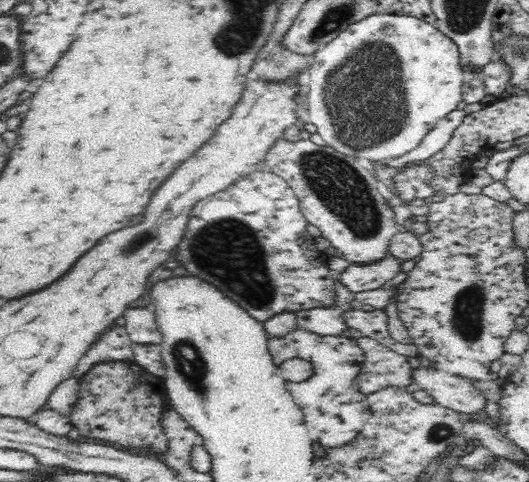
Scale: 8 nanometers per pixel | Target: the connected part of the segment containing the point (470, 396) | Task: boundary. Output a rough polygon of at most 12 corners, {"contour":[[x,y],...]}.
{"contour":[[416,368],[412,380],[456,412],[484,410],[486,398],[467,378]]}

